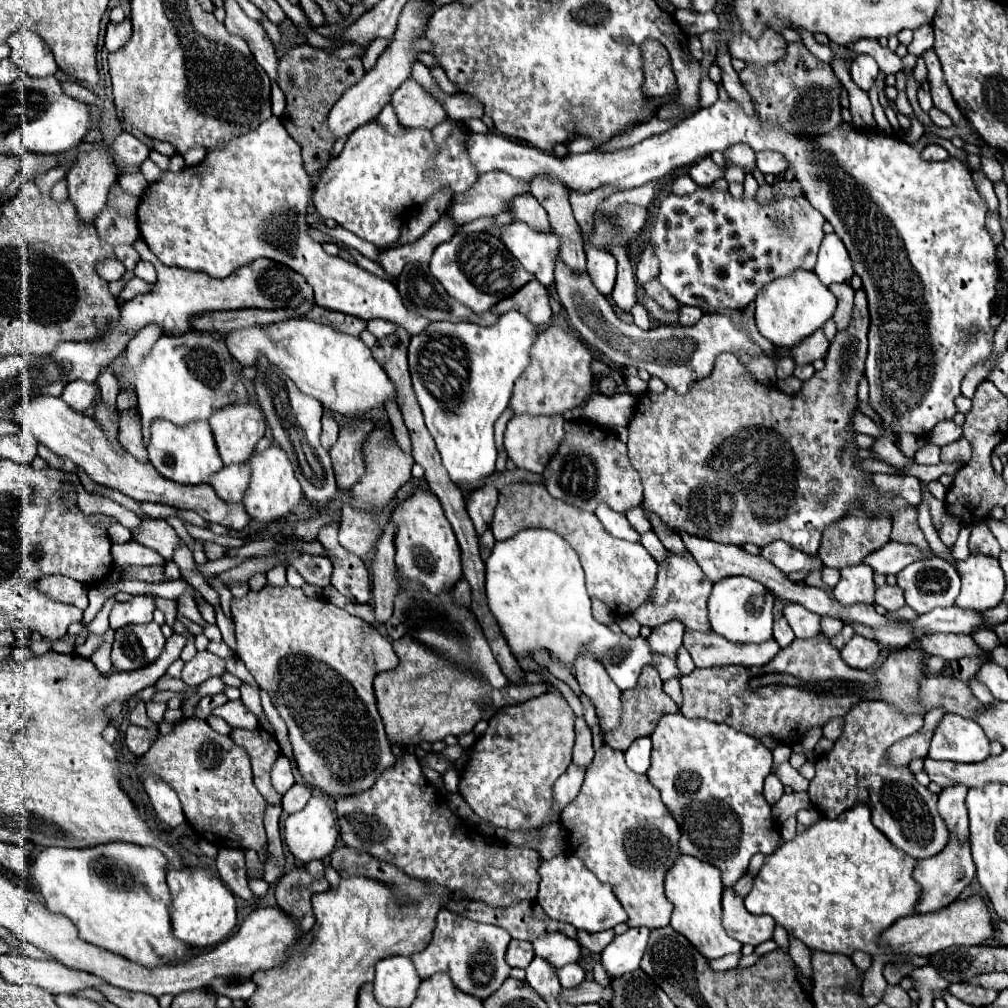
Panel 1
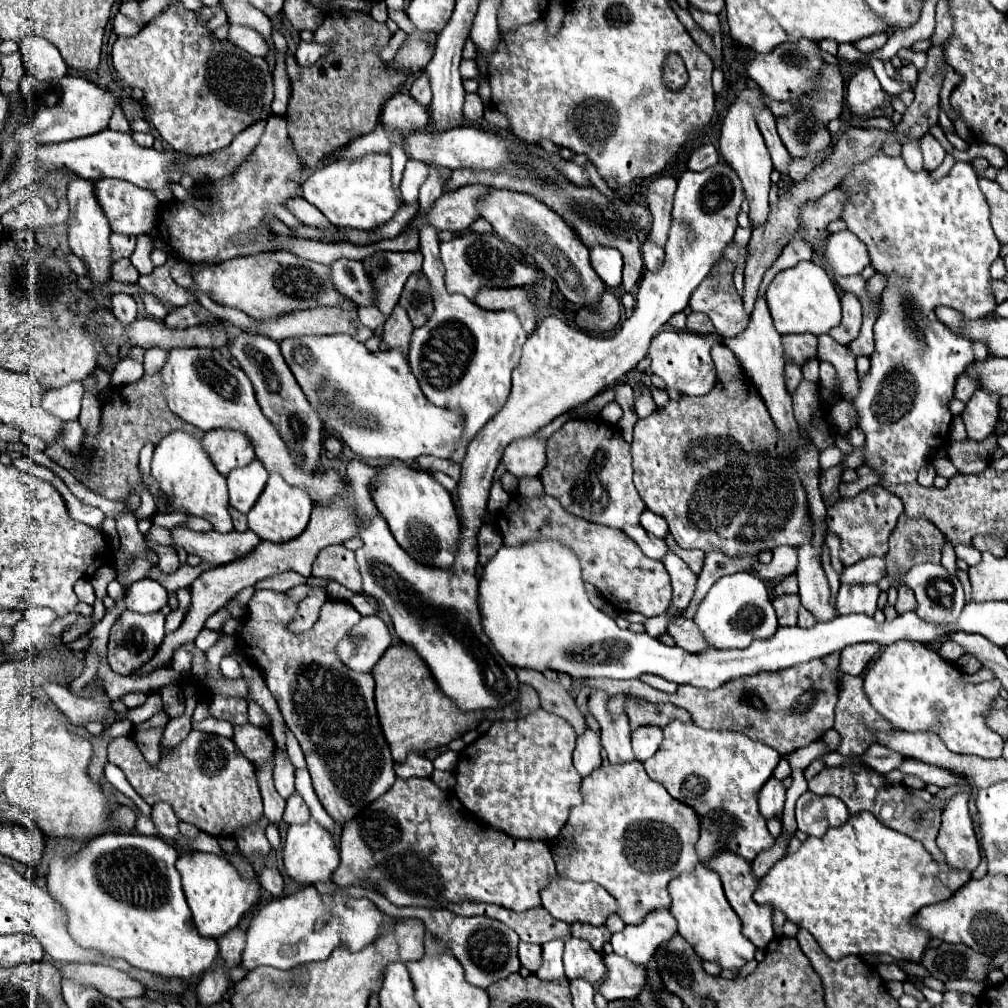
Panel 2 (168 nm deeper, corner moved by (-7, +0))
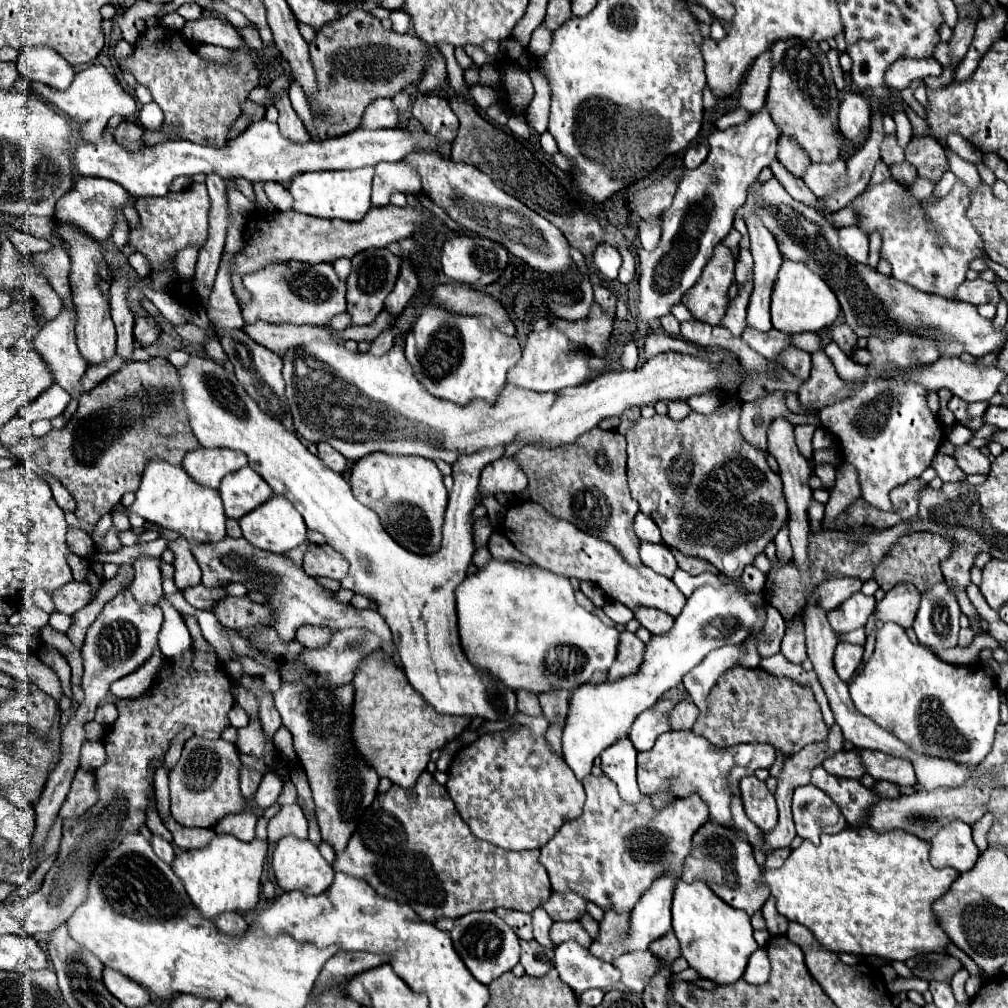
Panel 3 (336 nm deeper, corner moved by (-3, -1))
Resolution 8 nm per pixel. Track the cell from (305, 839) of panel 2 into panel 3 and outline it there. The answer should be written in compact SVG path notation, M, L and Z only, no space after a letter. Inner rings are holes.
M282 838L276 848L274 848L274 856L272 856L272 870L274 870L274 878L276 884L284 890L284 892L292 892L292 890L302 890L304 894L322 894L324 890L328 890L328 886L332 884L334 878L334 870L332 866L322 858L322 854L318 852L318 848L310 842L298 842L298 838Z

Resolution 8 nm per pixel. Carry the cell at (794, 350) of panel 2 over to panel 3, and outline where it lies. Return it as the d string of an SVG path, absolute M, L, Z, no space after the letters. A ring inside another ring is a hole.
M746 328L742 334L742 340L754 348L758 354L762 354L766 360L774 360L780 350L790 346L790 336L780 332L780 330L768 330L768 332L758 332L752 328Z

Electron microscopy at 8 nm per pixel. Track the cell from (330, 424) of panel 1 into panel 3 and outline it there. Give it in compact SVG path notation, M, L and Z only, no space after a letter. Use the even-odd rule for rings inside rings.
M324 442L318 444L318 458L324 462L326 468L330 468L334 472L342 472L346 466L346 458L340 452L332 450L332 446L328 446Z

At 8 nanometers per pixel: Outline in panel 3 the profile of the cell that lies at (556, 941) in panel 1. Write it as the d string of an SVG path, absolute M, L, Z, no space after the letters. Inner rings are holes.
M564 942L556 946L554 952L554 968L576 994L588 988L598 988L606 992L620 984L620 970L592 956L578 942Z

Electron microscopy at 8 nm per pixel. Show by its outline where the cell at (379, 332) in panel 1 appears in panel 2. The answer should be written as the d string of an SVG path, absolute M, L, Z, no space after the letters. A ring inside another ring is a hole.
M372 307L372 309L358 309L358 317L372 331L376 331L378 327L382 327L386 323L386 317L376 307Z

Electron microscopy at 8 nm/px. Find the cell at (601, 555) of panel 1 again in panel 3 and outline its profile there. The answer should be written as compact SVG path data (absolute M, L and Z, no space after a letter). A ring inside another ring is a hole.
M524 500L522 504L508 510L504 520L504 534L508 540L526 556L534 560L544 570L556 572L566 578L578 578L578 580L590 580L596 586L604 590L604 594L610 600L616 600L630 610L638 606L658 608L674 618L674 614L680 614L686 598L678 590L678 586L648 566L628 566L620 554L616 554L614 546L608 546L608 542L600 542L600 538L592 538L590 534L584 534L576 526L572 526L566 520L558 520L550 516L540 504L532 500Z

